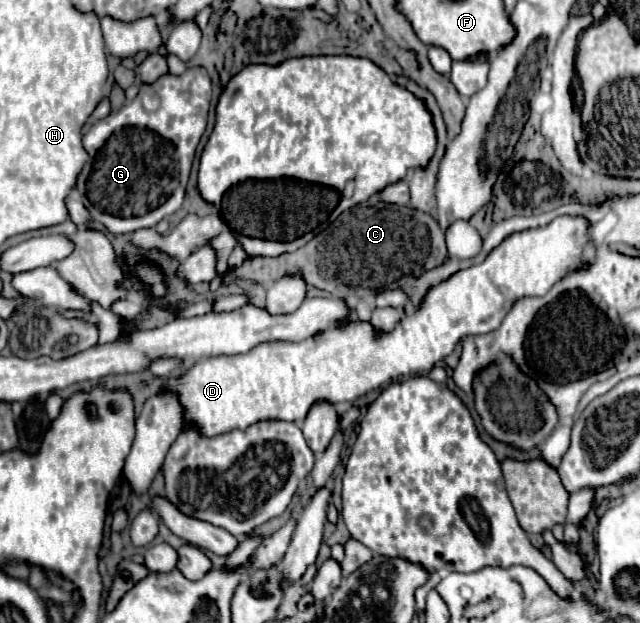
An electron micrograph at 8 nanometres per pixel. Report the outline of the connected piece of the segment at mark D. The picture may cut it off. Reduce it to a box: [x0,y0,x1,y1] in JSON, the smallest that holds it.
[159,215,585,437]

